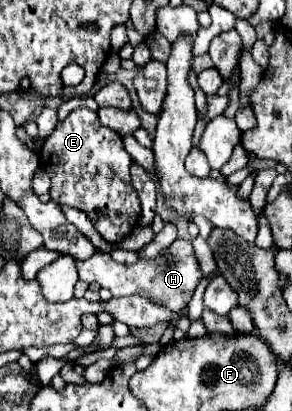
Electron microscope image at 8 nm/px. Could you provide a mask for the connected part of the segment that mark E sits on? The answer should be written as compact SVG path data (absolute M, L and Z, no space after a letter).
M84 107L74 109L66 117L66 121L58 123L56 129L52 131L52 135L44 141L42 151L40 151L40 167L52 179L52 187L50 187L52 201L84 211L90 217L96 231L108 243L122 241L134 229L136 215L140 213L140 199L138 199L138 195L136 195L136 191L130 183L130 171L128 171L130 163L132 163L132 157L124 151L122 137L116 131L104 127L98 119L96 111L90 111L90 109L84 109Z

